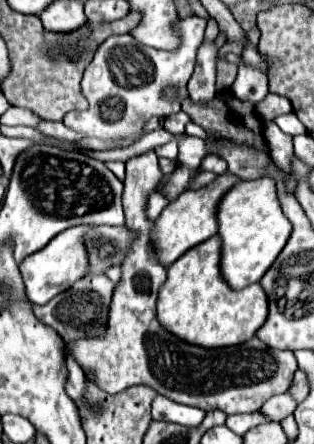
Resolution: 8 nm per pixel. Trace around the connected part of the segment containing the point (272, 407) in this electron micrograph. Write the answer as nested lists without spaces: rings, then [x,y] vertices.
[[[279,394],[279,396],[273,396],[269,398],[263,406],[261,406],[261,414],[267,416],[269,420],[283,420],[285,416],[289,416],[293,410],[293,402],[289,398],[289,394]]]

